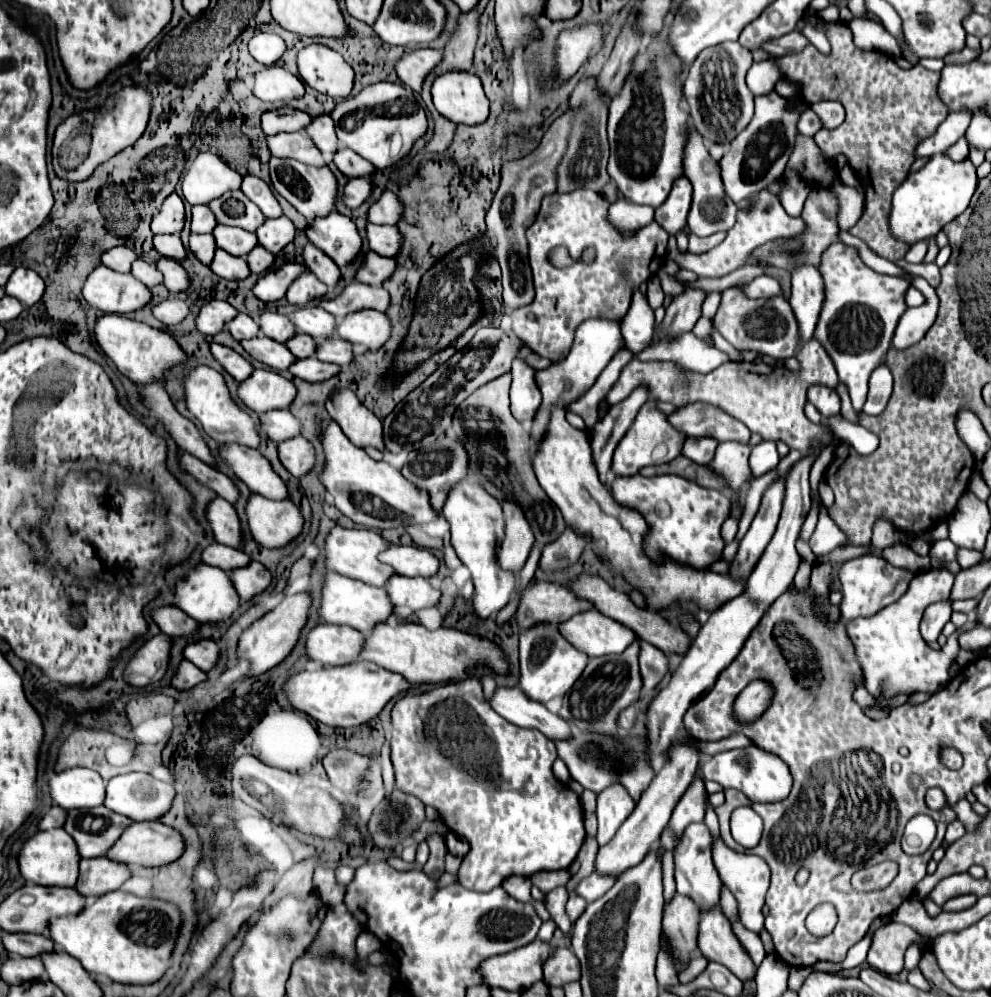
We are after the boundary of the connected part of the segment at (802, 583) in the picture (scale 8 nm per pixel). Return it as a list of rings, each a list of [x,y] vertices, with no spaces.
[[[802,558],[801,564],[794,577],[795,586],[797,586],[797,588],[805,588],[805,586],[808,586],[810,575],[811,575],[811,564]]]

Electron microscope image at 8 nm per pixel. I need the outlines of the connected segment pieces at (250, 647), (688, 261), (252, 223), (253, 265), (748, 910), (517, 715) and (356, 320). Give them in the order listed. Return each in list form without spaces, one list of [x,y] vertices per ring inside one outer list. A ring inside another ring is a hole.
[[[305,592],[285,596],[283,602],[275,610],[267,612],[263,618],[253,622],[241,634],[239,644],[237,644],[237,660],[249,660],[249,670],[247,670],[245,678],[259,676],[259,674],[271,670],[273,666],[277,666],[281,660],[285,660],[289,656],[289,652],[293,650],[293,646],[295,646],[295,642],[299,638],[299,632],[301,632],[301,628],[305,624],[309,604],[311,604],[311,598]]]
[[[755,194],[751,202],[741,202],[737,204],[739,210],[737,210],[737,220],[733,224],[733,228],[727,230],[727,238],[715,246],[713,250],[702,254],[691,254],[691,252],[679,252],[677,244],[675,244],[675,236],[669,238],[669,246],[667,246],[667,256],[671,260],[675,260],[681,268],[685,270],[691,270],[703,278],[719,278],[719,276],[725,276],[741,266],[747,264],[747,258],[749,254],[753,252],[753,248],[769,242],[769,240],[775,240],[775,238],[791,238],[791,236],[797,236],[797,232],[803,230],[803,220],[801,218],[791,218],[781,202],[777,200],[775,194]]]
[[[233,192],[221,196],[217,202],[219,202],[219,204],[211,202],[209,206],[211,206],[213,214],[217,216],[217,222],[219,222],[219,224],[237,226],[237,228],[243,228],[243,230],[247,230],[247,232],[255,232],[255,230],[259,228],[259,224],[265,220],[265,216],[261,214],[261,210],[259,210],[253,202],[249,202],[247,198],[239,198],[239,196],[235,196]],[[231,198],[235,198],[237,202],[243,204],[243,212],[237,214],[237,216],[227,216],[227,214],[223,212],[223,208],[221,208],[221,206],[223,206],[227,200],[231,200]]]
[[[263,246],[253,248],[253,252],[249,252],[249,254],[245,256],[245,262],[249,264],[249,270],[251,270],[253,274],[265,272],[265,270],[273,264],[273,260],[275,260],[275,256],[273,256],[271,252],[267,252]]]
[[[715,836],[713,838],[713,862],[715,862],[715,868],[721,876],[721,880],[725,884],[729,884],[729,890],[733,892],[733,896],[737,898],[737,904],[739,904],[739,912],[741,912],[741,922],[745,924],[745,928],[749,928],[751,932],[759,934],[765,926],[763,926],[763,914],[761,914],[761,908],[765,904],[765,892],[769,888],[769,866],[765,860],[761,860],[759,856],[753,856],[753,854],[739,854],[735,850],[731,850],[727,844],[723,844],[721,836]]]
[[[497,686],[487,702],[499,716],[521,728],[537,728],[547,738],[571,736],[569,724],[563,718],[551,714],[543,704],[529,700],[519,688]]]
[[[357,310],[337,322],[337,336],[351,342],[363,344],[371,350],[379,350],[391,332],[389,318],[377,310]]]

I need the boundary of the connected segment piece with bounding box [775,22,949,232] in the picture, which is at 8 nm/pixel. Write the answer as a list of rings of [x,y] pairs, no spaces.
[[[831,22],[829,24],[829,42],[831,42],[831,54],[821,54],[813,44],[807,44],[801,52],[785,54],[781,58],[775,58],[775,64],[781,72],[781,76],[793,84],[799,86],[799,96],[805,104],[815,104],[819,100],[837,100],[847,110],[847,122],[843,122],[835,130],[825,130],[825,134],[815,134],[817,146],[827,152],[827,156],[839,156],[843,154],[849,162],[849,166],[857,172],[857,178],[865,190],[865,210],[859,222],[849,232],[889,232],[887,228],[887,212],[891,208],[891,194],[893,190],[905,180],[909,166],[913,164],[913,150],[915,146],[931,136],[941,120],[949,114],[945,104],[937,96],[937,84],[939,74],[925,70],[923,66],[915,66],[909,70],[903,70],[895,64],[895,60],[883,52],[877,50],[861,50],[853,44],[851,30],[845,22]]]

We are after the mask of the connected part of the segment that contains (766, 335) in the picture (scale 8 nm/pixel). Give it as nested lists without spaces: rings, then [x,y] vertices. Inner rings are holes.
[[[729,288],[723,292],[713,324],[737,350],[751,350],[773,360],[787,360],[797,350],[797,322],[789,302],[783,296],[751,300],[739,288]]]

